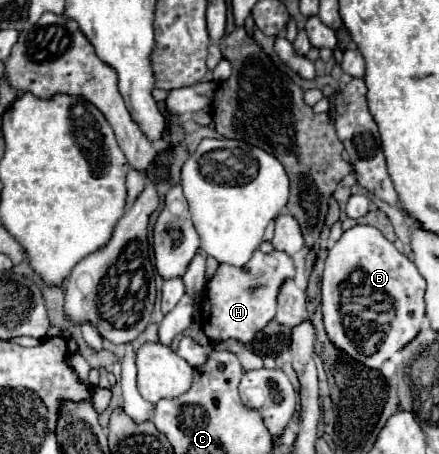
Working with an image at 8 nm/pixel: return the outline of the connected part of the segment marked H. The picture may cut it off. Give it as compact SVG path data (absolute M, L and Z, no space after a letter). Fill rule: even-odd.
M256 249L252 259L244 267L220 265L214 277L208 281L202 301L202 309L208 315L208 323L202 323L206 337L212 343L226 339L250 343L254 335L274 319L278 287L286 277L294 277L294 273L296 269L290 255L282 251L272 251L270 255L264 255L260 249Z

